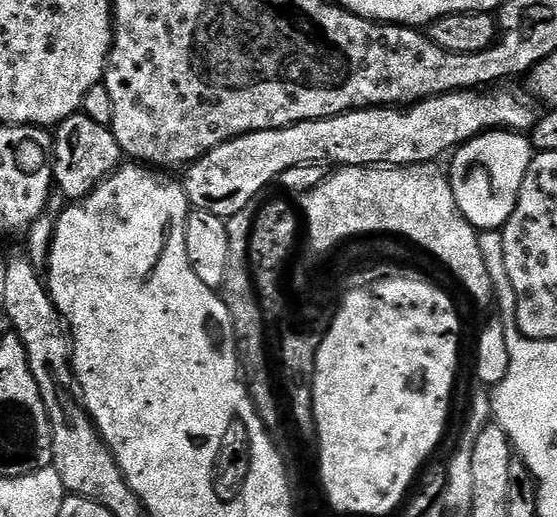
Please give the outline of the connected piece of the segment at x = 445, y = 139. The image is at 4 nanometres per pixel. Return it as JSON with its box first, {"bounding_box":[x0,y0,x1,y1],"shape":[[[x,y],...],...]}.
{"bounding_box":[183,88,539,219],"shape":[[[485,88],[457,90],[454,94],[440,94],[434,98],[424,98],[412,106],[394,108],[391,106],[370,106],[364,110],[348,110],[330,118],[312,118],[278,130],[260,130],[254,134],[241,134],[230,142],[211,148],[199,160],[189,163],[184,171],[183,185],[189,205],[194,210],[215,212],[215,216],[226,219],[243,212],[243,208],[253,206],[253,197],[264,186],[280,179],[287,168],[296,166],[320,166],[328,164],[333,168],[342,166],[414,166],[420,162],[437,162],[440,154],[448,155],[454,148],[471,141],[485,131],[529,132],[537,123],[539,103],[528,89],[501,90],[505,88]]]}

